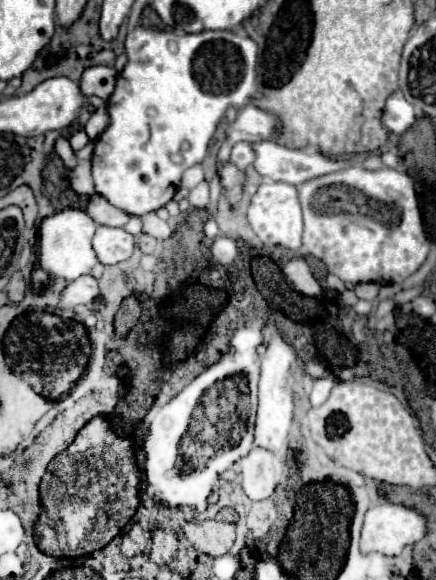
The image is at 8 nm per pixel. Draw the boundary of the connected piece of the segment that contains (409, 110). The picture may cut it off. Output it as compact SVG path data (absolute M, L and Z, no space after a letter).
M402 91L390 93L390 97L386 99L386 105L384 105L384 111L380 115L382 127L386 131L390 131L390 133L402 135L414 121L416 121L416 111L406 101L406 97L402 95Z

